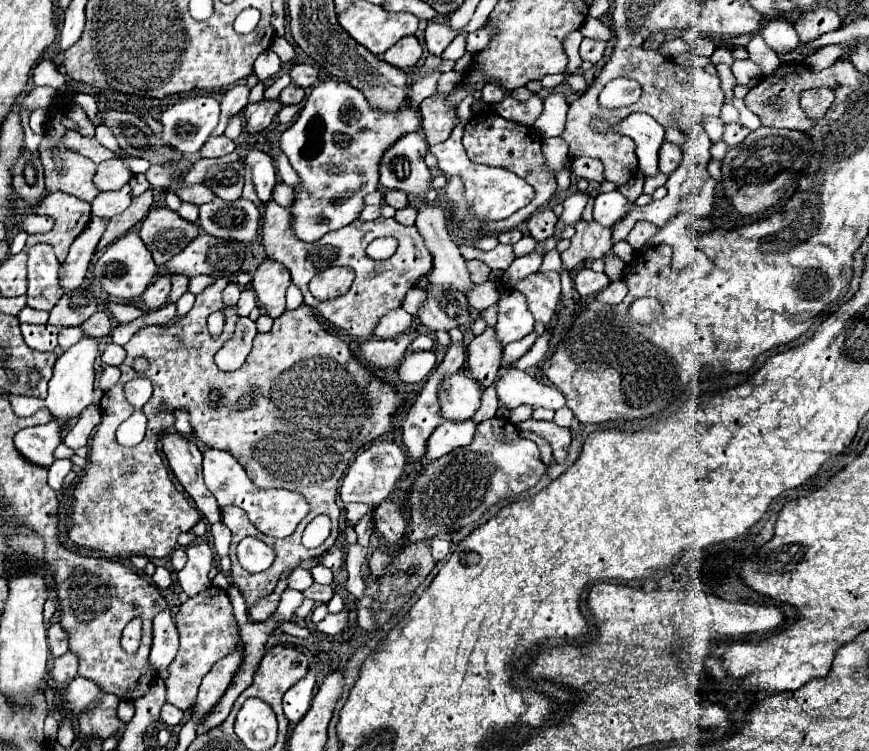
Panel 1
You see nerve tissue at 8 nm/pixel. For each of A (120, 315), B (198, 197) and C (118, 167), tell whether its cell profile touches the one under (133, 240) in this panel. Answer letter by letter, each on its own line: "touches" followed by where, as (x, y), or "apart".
A: touches (120, 300)
B: apart
C: apart

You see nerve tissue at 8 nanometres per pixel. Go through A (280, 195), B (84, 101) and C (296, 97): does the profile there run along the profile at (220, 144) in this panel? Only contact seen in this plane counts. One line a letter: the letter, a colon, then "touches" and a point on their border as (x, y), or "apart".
A: apart
B: apart
C: apart

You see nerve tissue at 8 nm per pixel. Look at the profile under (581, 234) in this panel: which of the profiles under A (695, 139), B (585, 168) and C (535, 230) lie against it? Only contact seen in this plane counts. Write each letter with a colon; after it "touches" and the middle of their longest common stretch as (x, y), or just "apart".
A: touches (611, 236)
B: apart
C: apart

